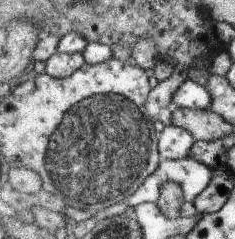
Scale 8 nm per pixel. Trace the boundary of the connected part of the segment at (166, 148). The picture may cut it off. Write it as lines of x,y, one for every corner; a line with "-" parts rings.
175,125
164,127
156,136
161,161
187,158
192,153
195,141
187,129

